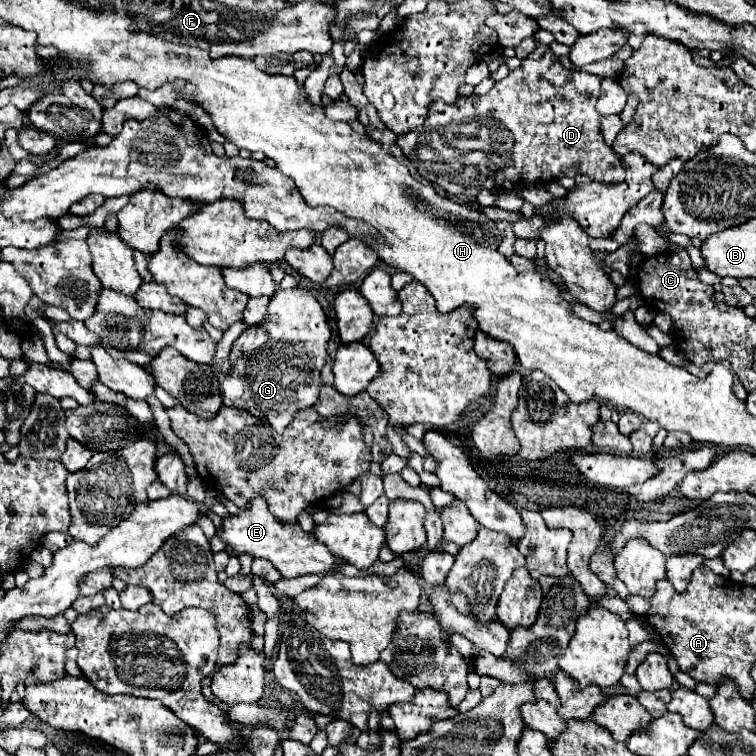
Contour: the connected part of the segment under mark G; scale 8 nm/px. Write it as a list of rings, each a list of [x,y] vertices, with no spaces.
[[[288,288],[288,290],[276,290],[274,296],[270,298],[268,306],[268,318],[260,326],[252,326],[250,330],[244,332],[244,338],[240,338],[232,344],[230,352],[230,364],[232,370],[228,376],[220,378],[220,394],[224,398],[226,406],[236,406],[242,410],[252,412],[260,420],[266,420],[276,428],[276,432],[282,432],[292,416],[308,406],[314,406],[316,396],[320,392],[320,370],[326,364],[328,352],[326,344],[330,340],[332,332],[326,320],[326,314],[320,306],[320,302],[304,288]]]

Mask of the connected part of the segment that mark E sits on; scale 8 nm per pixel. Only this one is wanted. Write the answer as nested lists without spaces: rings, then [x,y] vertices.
[[[262,496],[252,498],[248,506],[242,508],[236,516],[224,518],[216,536],[222,538],[236,556],[250,554],[254,558],[266,558],[280,570],[284,578],[296,578],[304,574],[324,574],[332,566],[342,564],[342,560],[336,560],[328,552],[328,548],[324,548],[324,544],[316,540],[312,532],[304,532],[298,524],[284,524],[276,516],[272,516]]]

